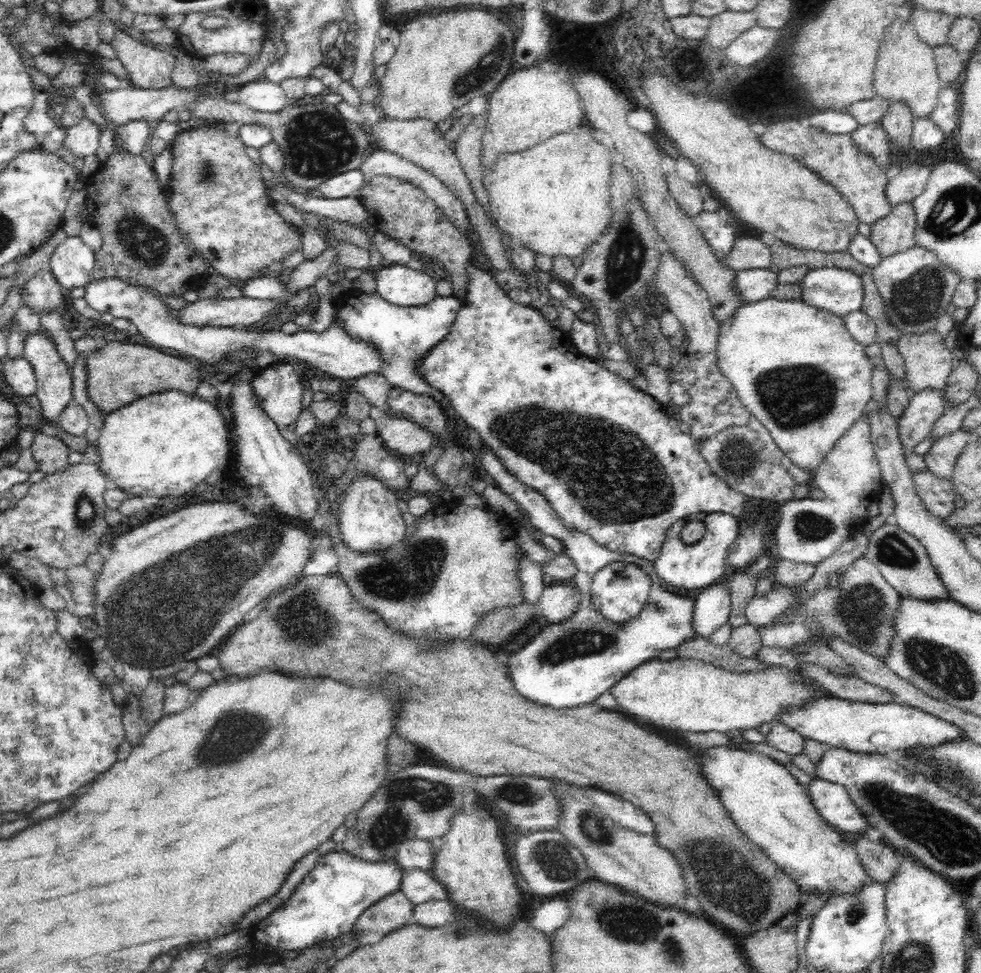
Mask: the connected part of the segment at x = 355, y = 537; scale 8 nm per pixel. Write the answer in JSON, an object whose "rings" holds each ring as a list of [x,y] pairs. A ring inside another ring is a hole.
{"rings":[[[356,476],[340,496],[339,530],[342,540],[358,553],[381,551],[399,543],[406,534],[406,524],[398,509],[400,493],[386,487],[374,476]]]}

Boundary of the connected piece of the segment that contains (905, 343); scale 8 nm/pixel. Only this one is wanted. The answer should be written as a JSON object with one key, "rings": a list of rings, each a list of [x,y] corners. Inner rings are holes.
{"rings":[[[944,327],[926,334],[904,334],[896,348],[898,353],[904,357],[904,365],[906,365],[906,379],[908,384],[906,388],[912,389],[912,392],[918,392],[922,389],[940,389],[944,390],[947,386],[949,374],[955,367],[953,364],[952,351],[946,347],[944,335]]]}

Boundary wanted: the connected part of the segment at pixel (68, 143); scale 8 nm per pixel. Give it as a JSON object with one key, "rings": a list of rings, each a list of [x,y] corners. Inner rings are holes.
{"rings":[[[84,117],[80,123],[68,127],[65,135],[62,146],[70,150],[75,157],[85,158],[96,154],[101,135],[100,125],[92,122],[90,118]]]}

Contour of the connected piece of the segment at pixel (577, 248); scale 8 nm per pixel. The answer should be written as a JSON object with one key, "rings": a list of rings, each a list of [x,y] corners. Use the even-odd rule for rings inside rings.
{"rings":[[[580,128],[580,134],[578,132],[564,132],[564,134],[552,135],[548,140],[544,140],[542,144],[533,146],[524,152],[516,152],[516,154],[506,153],[500,154],[496,159],[496,166],[491,170],[484,173],[483,182],[486,191],[488,191],[489,205],[487,206],[488,214],[495,222],[495,226],[502,232],[504,231],[508,236],[512,237],[514,243],[528,246],[531,250],[536,251],[540,255],[550,256],[552,259],[557,256],[566,256],[570,258],[582,257],[584,252],[595,244],[606,233],[606,230],[611,226],[613,221],[613,209],[611,206],[610,197],[610,178],[612,178],[612,160],[619,158],[614,150],[614,147],[610,144],[610,150],[600,144],[598,140],[594,140],[590,136],[590,130],[586,128]]]}

